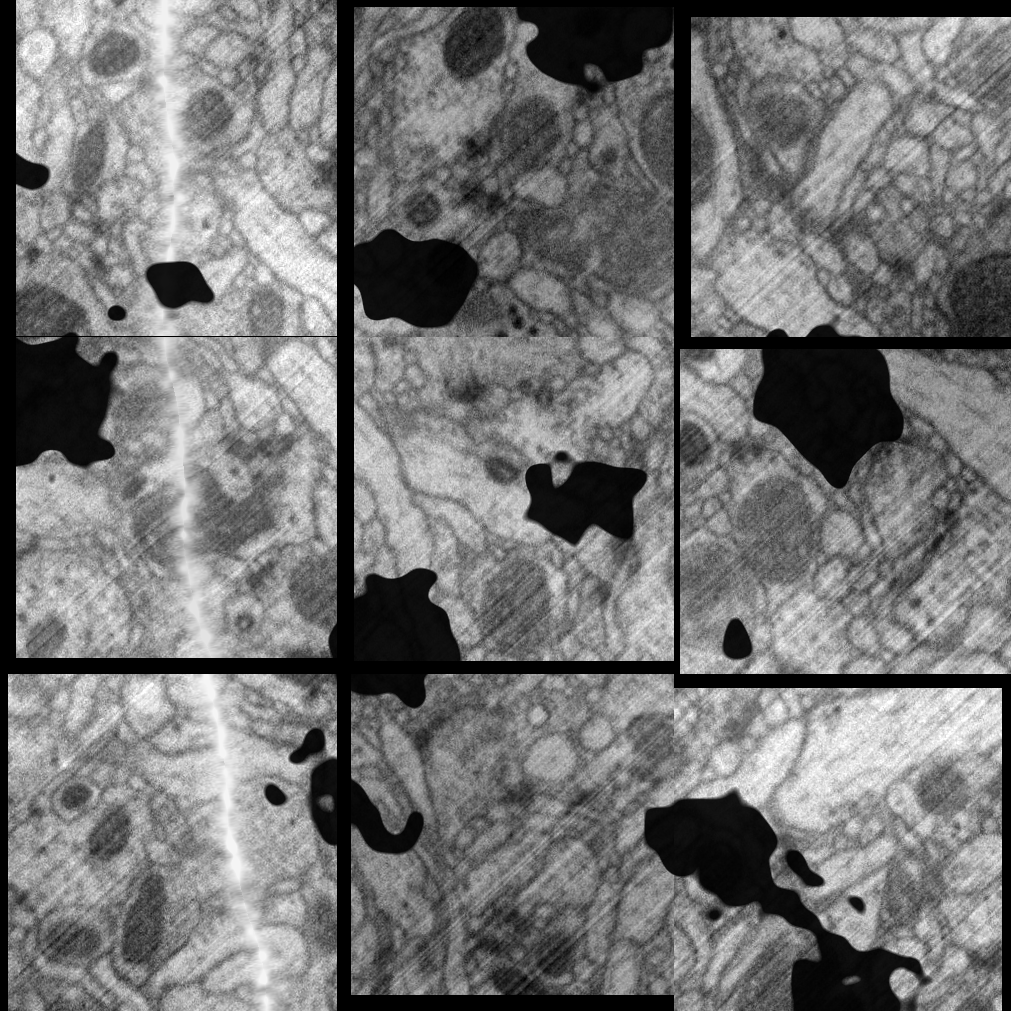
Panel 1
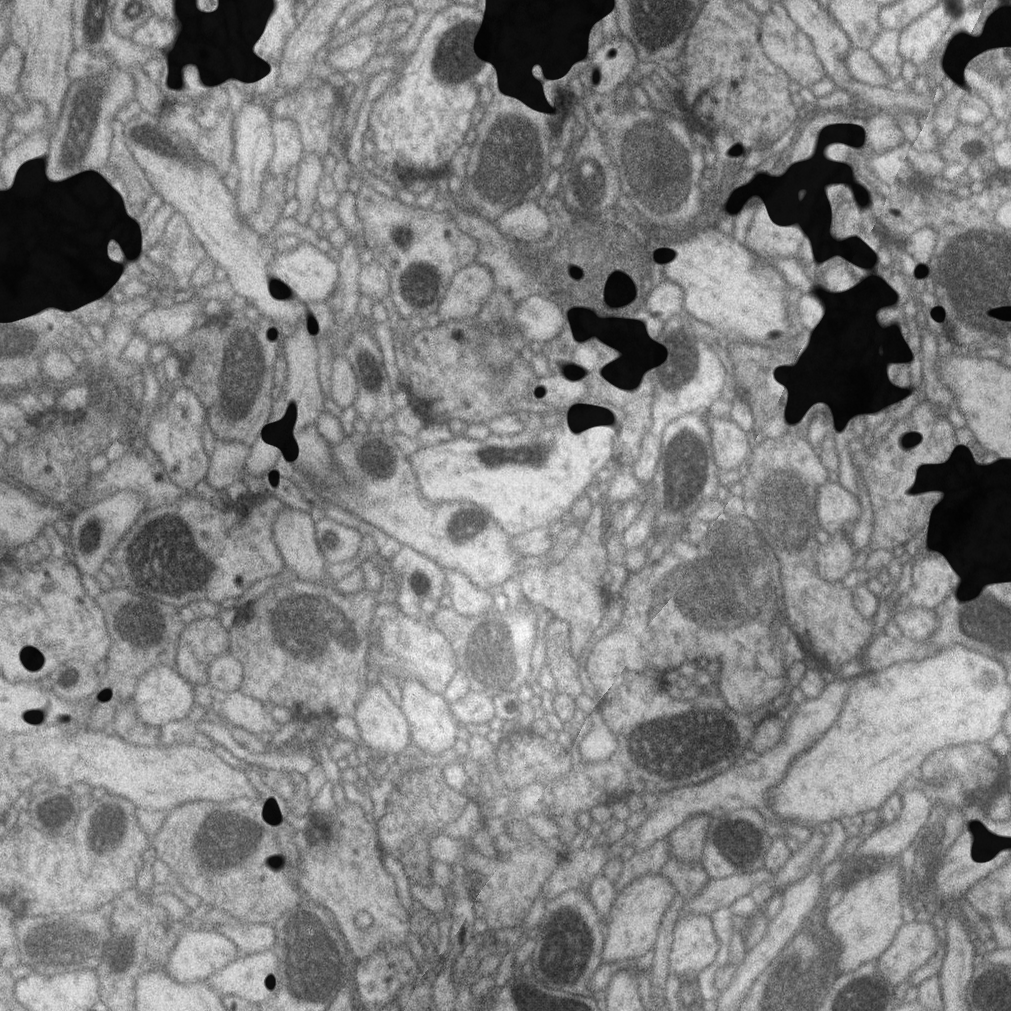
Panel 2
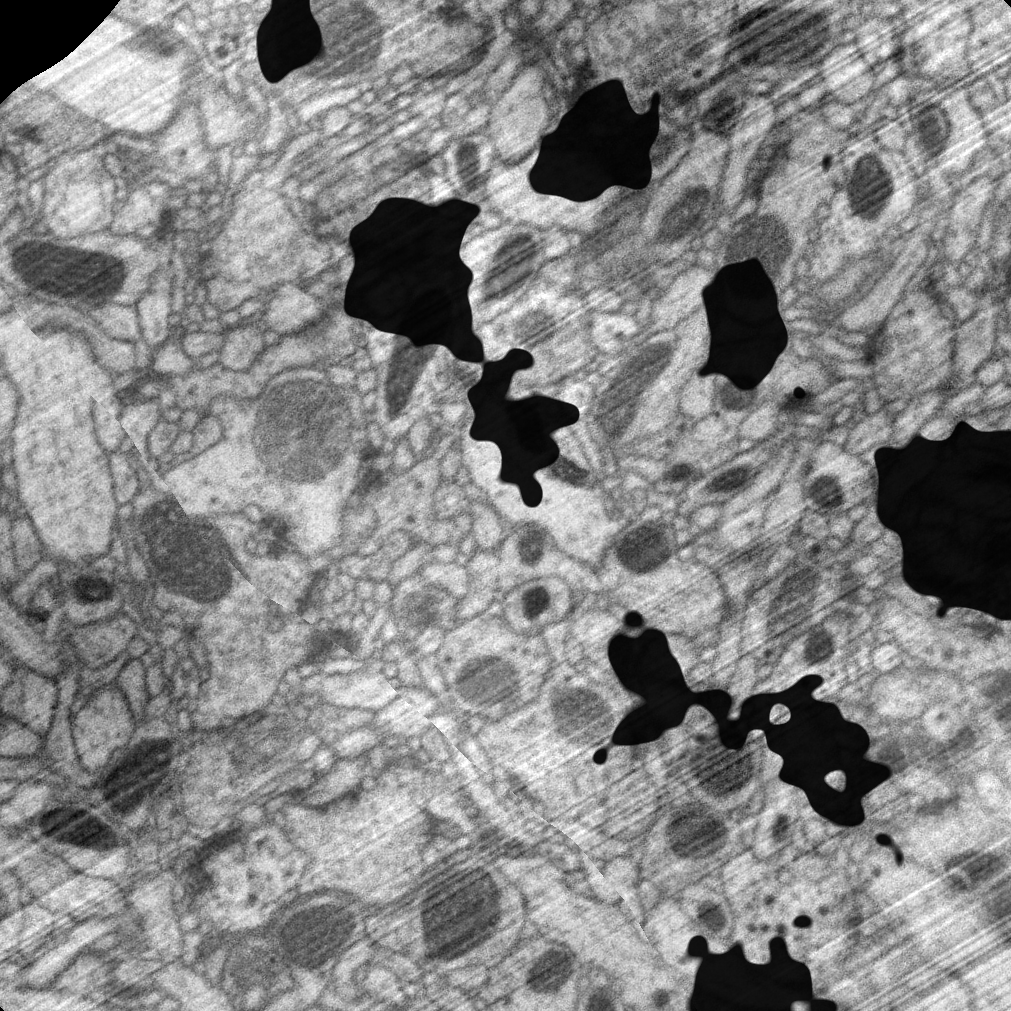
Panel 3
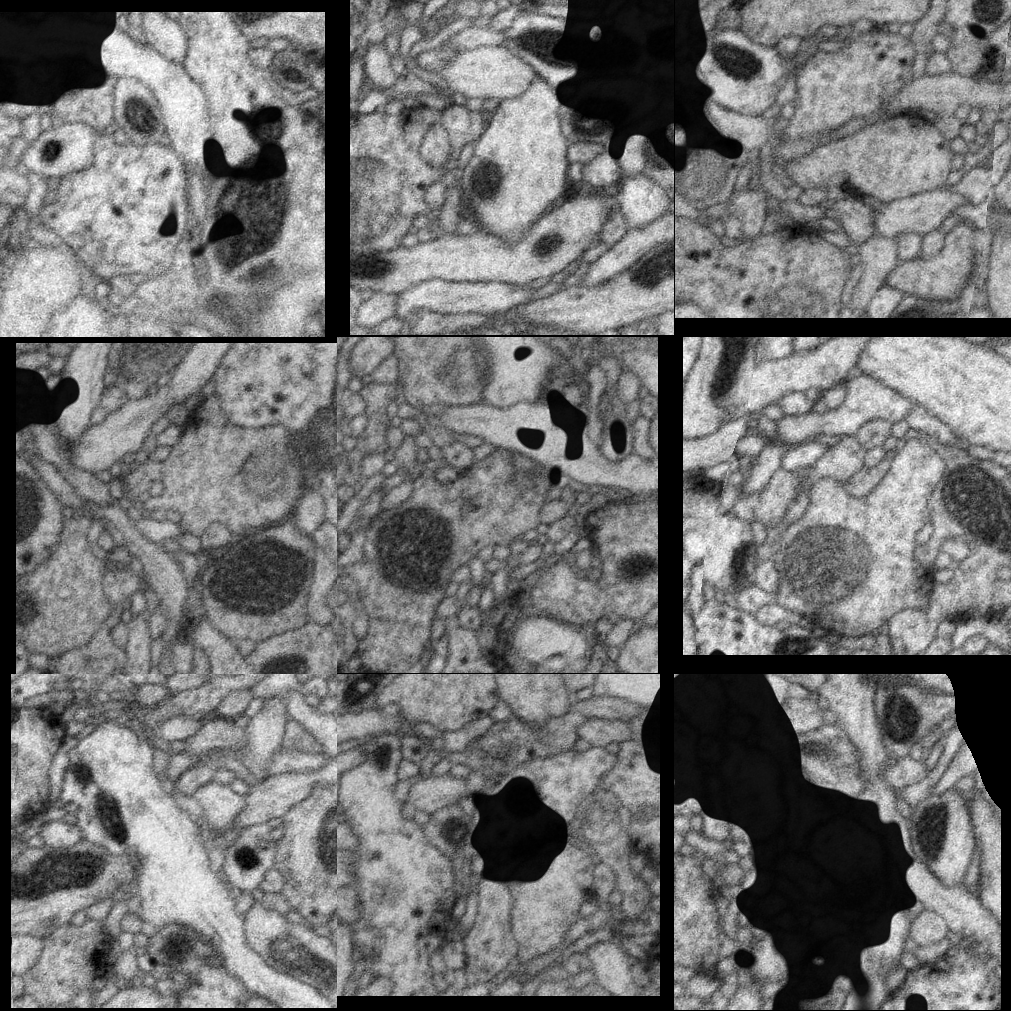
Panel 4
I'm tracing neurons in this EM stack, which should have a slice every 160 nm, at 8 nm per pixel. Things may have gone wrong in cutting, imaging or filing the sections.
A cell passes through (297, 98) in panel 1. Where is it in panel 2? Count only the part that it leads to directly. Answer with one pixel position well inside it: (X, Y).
(289, 141)

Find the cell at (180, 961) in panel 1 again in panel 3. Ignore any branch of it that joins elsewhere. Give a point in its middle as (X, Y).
(379, 982)

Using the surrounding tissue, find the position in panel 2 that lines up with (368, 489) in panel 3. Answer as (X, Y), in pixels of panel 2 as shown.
(619, 609)

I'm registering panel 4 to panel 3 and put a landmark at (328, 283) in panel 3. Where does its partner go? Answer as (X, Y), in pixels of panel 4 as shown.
(652, 617)

